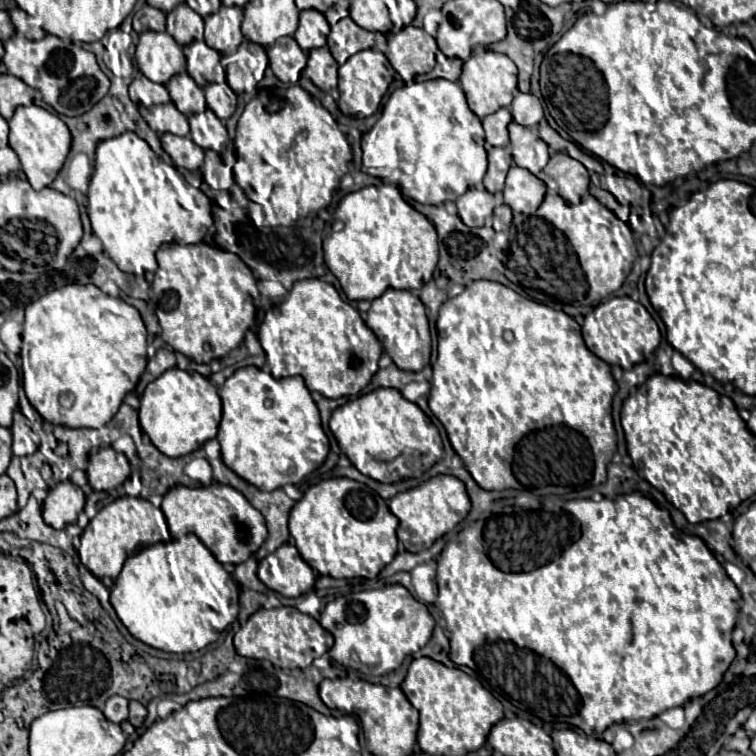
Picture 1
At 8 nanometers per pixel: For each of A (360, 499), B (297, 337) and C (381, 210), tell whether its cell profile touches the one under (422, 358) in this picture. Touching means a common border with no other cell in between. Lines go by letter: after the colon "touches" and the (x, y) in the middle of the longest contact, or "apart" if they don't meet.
A: apart
B: touches (373, 333)
C: touches (396, 289)

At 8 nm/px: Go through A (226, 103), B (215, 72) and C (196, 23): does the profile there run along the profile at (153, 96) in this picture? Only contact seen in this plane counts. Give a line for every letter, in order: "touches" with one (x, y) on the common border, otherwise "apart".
A: apart
B: apart
C: apart

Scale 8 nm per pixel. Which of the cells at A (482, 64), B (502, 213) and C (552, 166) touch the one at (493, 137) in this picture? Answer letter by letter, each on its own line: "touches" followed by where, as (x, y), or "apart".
A: touches (495, 111)
B: apart
C: apart

